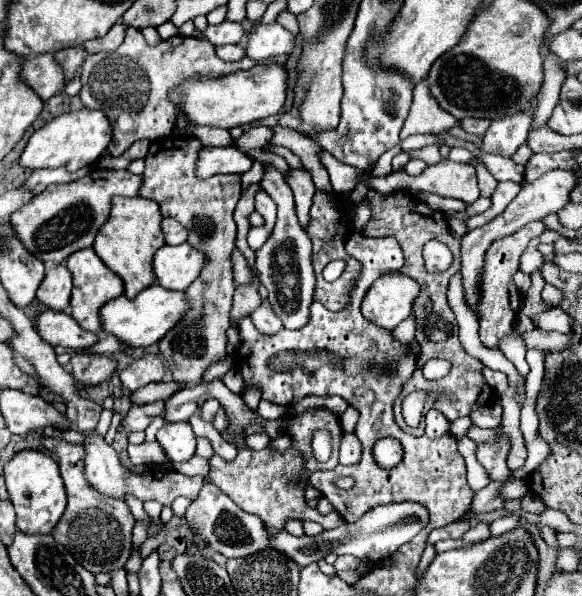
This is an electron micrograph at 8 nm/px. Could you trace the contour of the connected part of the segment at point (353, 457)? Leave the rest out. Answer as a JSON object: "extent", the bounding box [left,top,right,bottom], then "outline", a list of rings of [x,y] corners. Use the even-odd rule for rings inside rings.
{"extent":[339,433,361,465],"outline":[[[343,433],[343,439],[339,443],[339,463],[341,465],[353,465],[361,459],[361,443],[357,435]]]}

